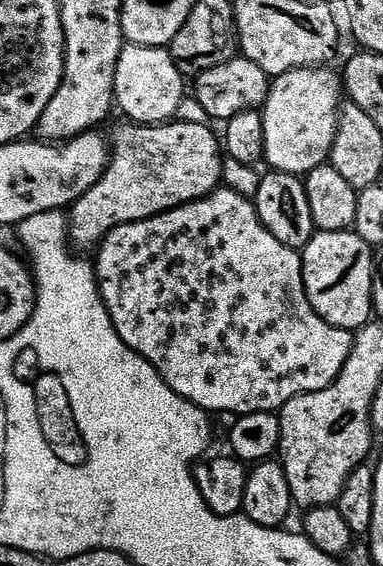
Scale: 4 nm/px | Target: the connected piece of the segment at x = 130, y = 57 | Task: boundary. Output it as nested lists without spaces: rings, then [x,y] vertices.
[[[126,44],[114,77],[117,109],[127,114],[134,124],[165,124],[175,117],[184,97],[184,76],[176,68],[169,49],[157,46]]]

